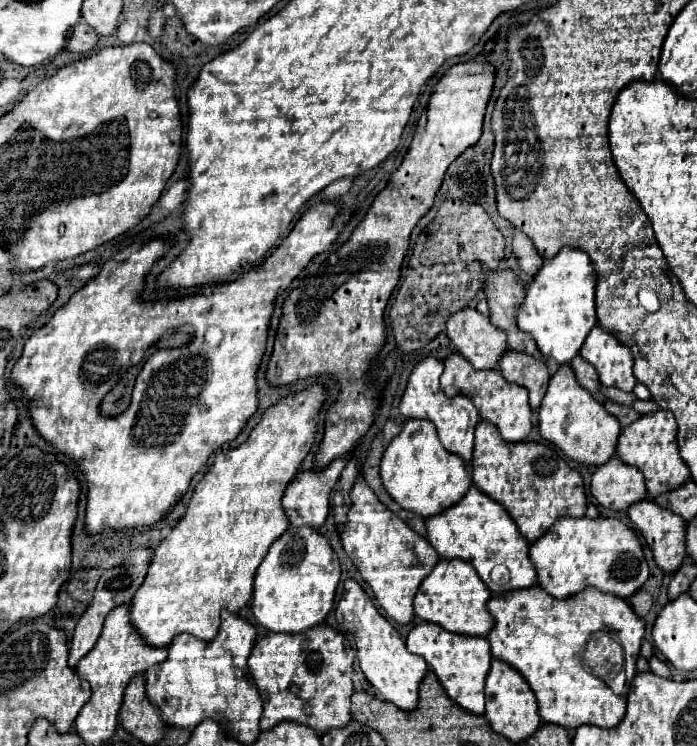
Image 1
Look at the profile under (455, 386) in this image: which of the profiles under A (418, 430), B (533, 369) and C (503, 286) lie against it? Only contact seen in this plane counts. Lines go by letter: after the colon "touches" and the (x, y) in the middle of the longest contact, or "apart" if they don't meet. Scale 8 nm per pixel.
A: apart
B: touches (520, 385)
C: apart

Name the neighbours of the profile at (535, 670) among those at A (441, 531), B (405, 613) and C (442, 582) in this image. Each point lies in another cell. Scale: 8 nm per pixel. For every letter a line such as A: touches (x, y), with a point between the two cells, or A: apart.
A: touches (513, 589)
B: apart
C: touches (490, 615)

